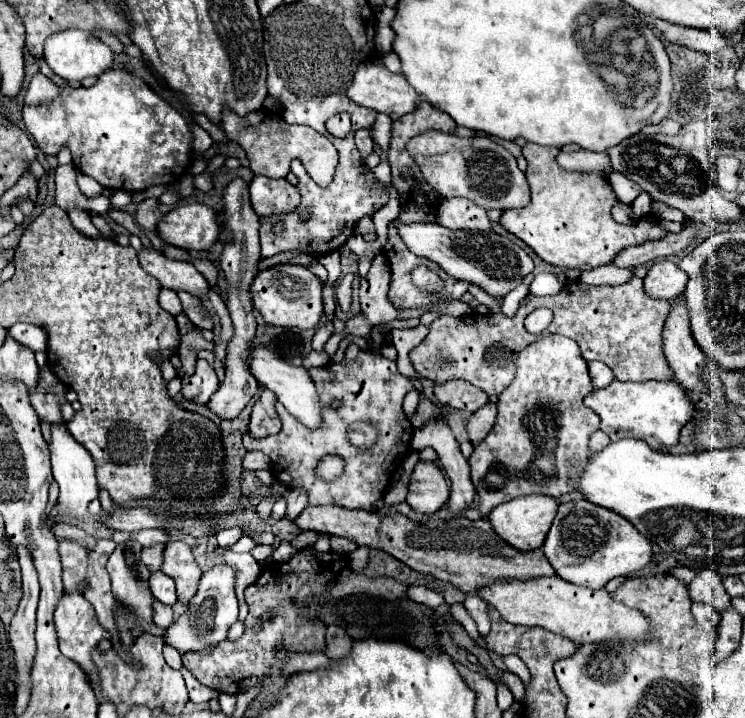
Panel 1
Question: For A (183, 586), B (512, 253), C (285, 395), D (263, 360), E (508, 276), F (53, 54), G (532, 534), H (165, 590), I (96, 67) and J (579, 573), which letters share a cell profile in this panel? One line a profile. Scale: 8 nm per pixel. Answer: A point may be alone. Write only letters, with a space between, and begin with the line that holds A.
A
B E
C D
F I
G
H
J

